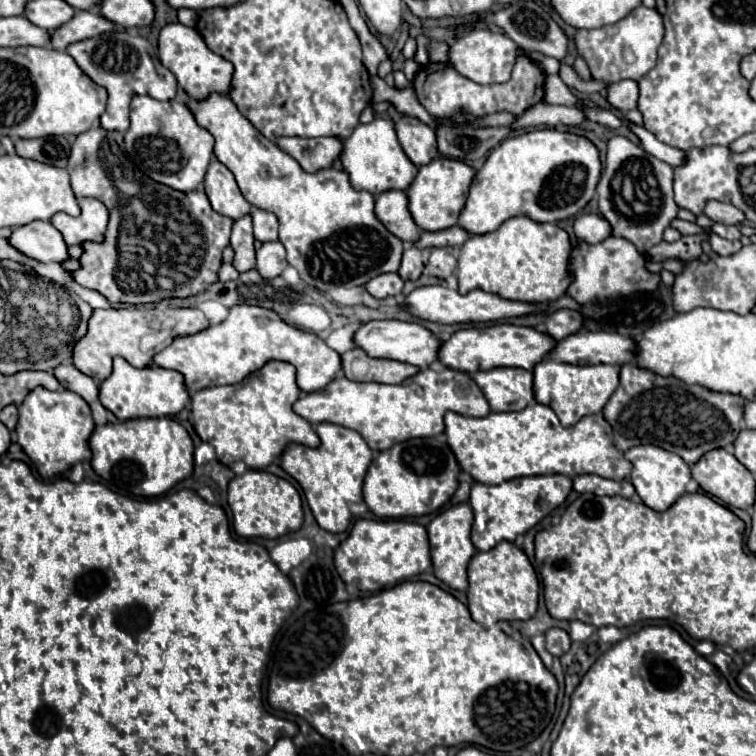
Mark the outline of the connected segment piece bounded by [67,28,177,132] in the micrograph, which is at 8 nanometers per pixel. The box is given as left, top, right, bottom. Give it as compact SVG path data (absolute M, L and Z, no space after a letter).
M117 28L105 32L97 38L81 40L67 46L67 54L77 62L77 66L99 86L103 86L109 94L107 108L101 116L101 126L105 130L125 132L129 128L129 104L135 94L147 94L155 100L171 100L177 92L175 76L165 70L161 76L155 64L155 58L149 52L151 44L143 36L131 36L125 28Z

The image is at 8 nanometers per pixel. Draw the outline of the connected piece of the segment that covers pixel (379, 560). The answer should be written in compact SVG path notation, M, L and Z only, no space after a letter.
M359 518L359 520L355 520L349 536L335 548L333 564L345 584L355 584L363 592L377 592L383 586L395 586L411 576L425 572L431 566L427 530L421 524L407 522L407 520L365 520L365 518Z

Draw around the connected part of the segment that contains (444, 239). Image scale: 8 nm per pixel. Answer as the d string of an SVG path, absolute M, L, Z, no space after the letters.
M455 226L455 228L447 228L443 232L421 232L421 238L419 242L415 242L415 246L419 248L427 248L427 246L463 246L465 240L469 240L473 234L467 232L465 228L461 226Z

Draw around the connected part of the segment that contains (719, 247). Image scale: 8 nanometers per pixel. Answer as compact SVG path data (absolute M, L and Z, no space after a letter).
M711 234L711 248L713 248L719 256L731 256L731 254L739 252L741 242L731 242L731 240L725 240L725 238L719 238L719 236Z

